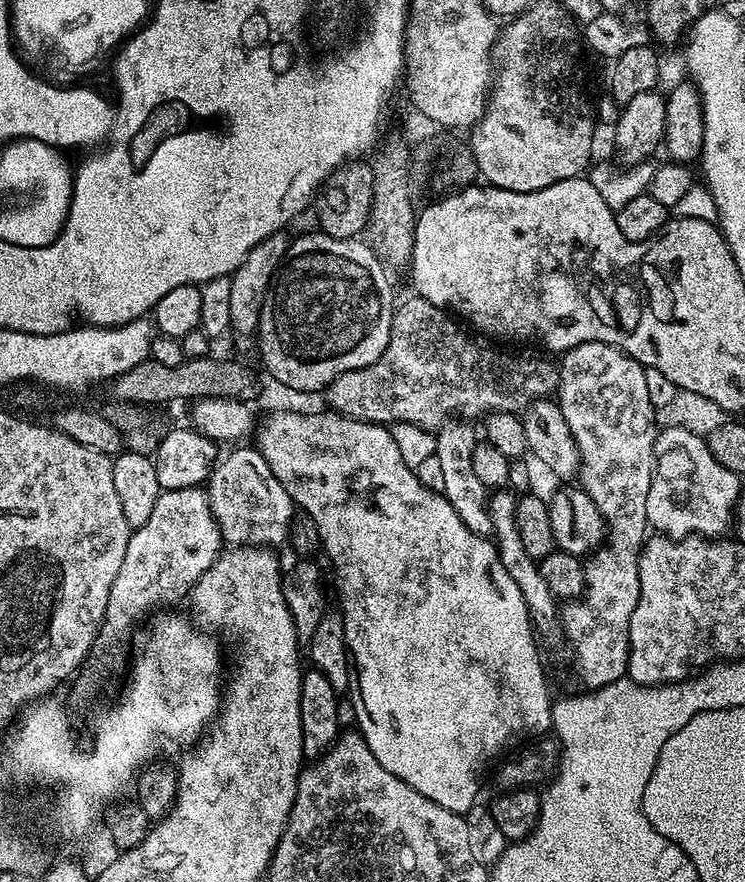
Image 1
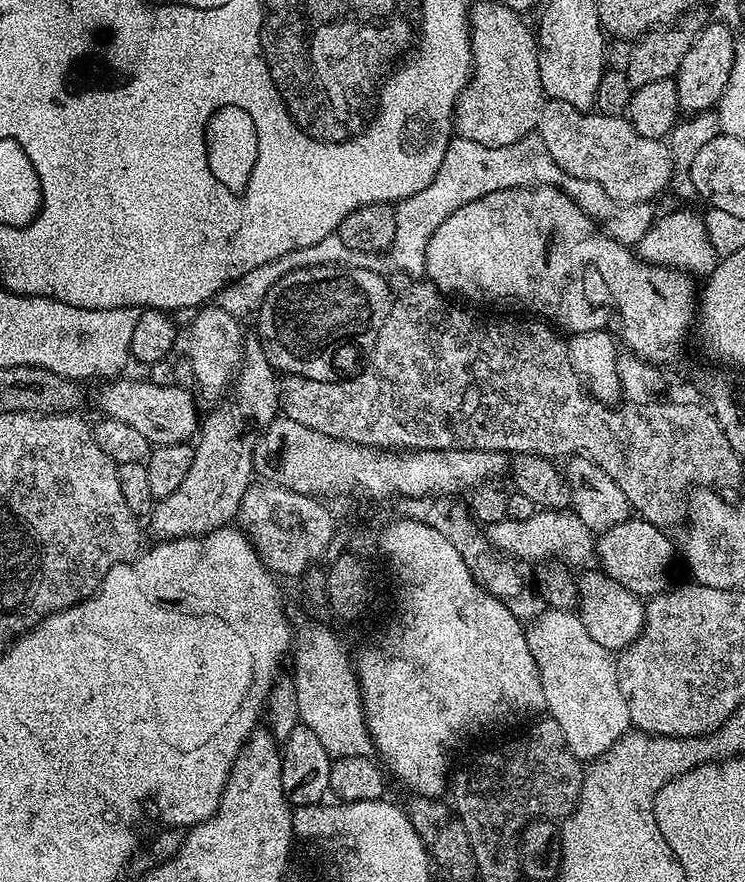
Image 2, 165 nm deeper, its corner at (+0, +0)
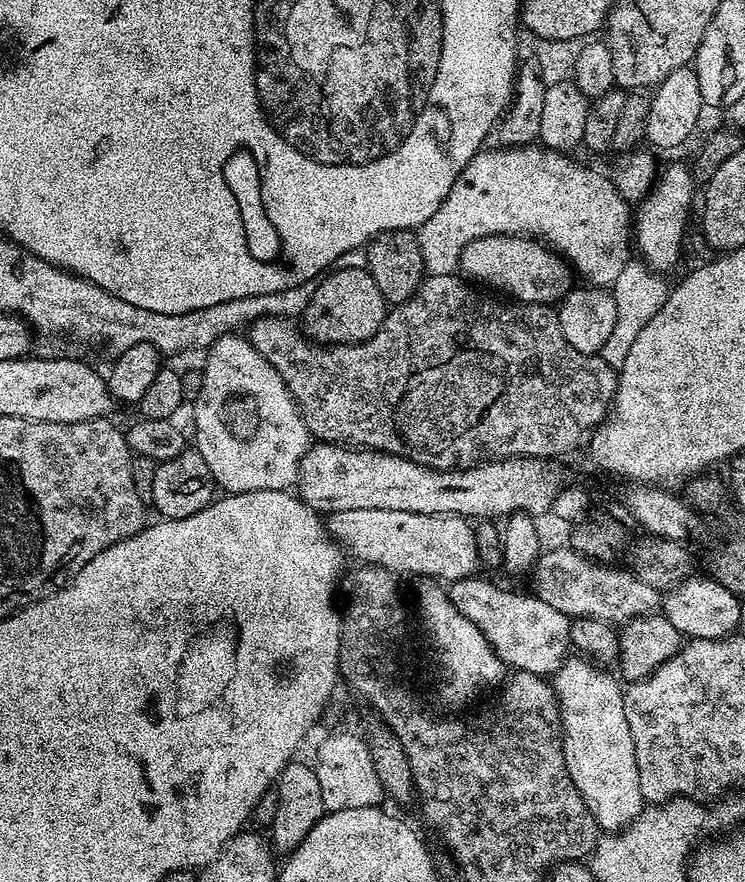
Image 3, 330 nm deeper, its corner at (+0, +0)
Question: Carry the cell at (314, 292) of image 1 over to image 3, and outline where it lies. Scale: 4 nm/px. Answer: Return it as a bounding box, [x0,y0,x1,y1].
[302,267,386,346]

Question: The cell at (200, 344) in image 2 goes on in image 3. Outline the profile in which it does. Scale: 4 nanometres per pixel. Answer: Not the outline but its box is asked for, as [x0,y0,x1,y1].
[194,334,310,494]

